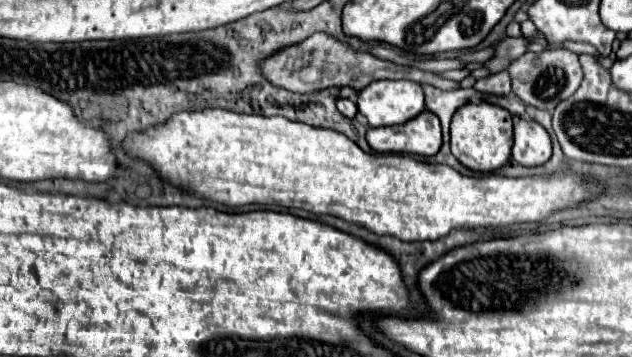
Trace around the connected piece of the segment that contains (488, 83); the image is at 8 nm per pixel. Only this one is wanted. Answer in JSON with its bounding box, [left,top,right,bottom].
[473,70,511,96]

